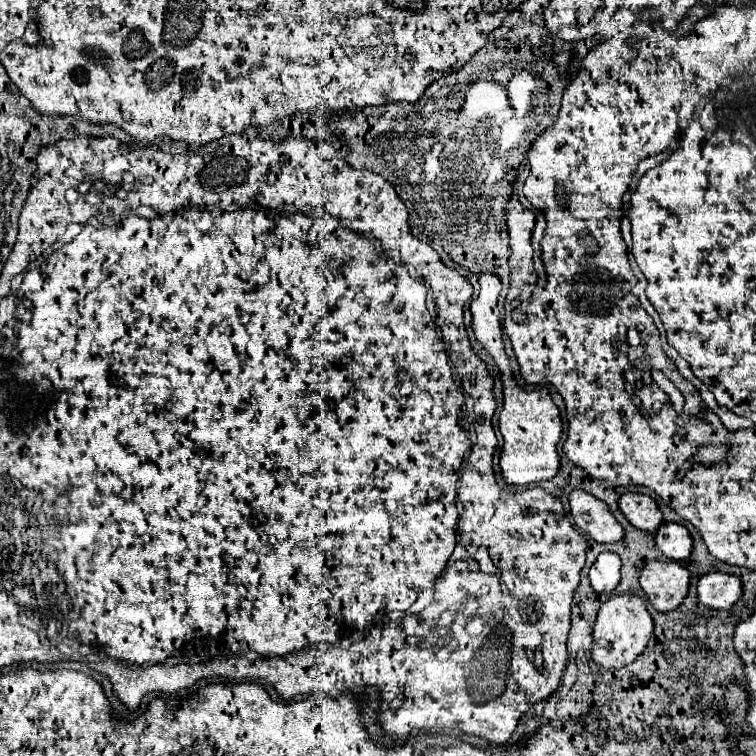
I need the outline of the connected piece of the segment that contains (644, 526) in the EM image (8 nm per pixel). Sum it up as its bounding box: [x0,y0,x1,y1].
[619,493,663,531]

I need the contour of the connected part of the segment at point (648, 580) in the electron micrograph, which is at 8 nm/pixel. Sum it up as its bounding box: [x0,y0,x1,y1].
[639,561,691,611]

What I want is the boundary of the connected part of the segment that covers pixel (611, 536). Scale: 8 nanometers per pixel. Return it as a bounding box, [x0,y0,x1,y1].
[569,491,625,543]

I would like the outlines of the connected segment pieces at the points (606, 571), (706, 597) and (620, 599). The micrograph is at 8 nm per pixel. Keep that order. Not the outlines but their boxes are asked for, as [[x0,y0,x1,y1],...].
[[589,553,621,593],[697,571,743,609],[593,595,653,669]]

